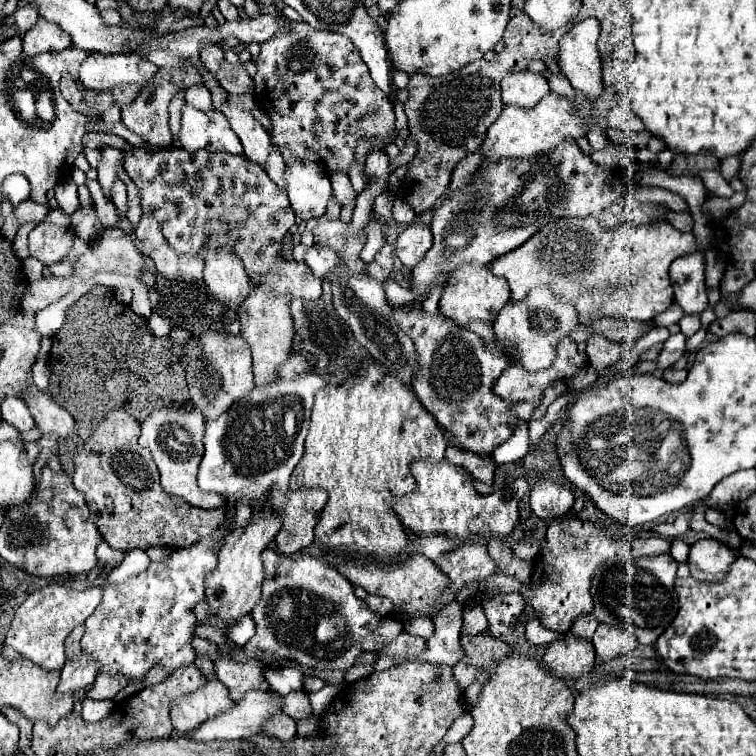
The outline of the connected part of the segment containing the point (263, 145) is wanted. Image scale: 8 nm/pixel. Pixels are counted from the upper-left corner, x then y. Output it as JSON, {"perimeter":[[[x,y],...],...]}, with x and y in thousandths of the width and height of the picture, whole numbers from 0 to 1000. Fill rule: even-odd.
{"perimeter":[[[299,135],[299,140],[294,140],[294,151],[302,156],[307,172],[315,177],[320,193],[323,193],[323,206],[339,217],[344,217],[347,222],[352,222],[354,214],[354,204],[357,204],[357,180],[352,175],[352,169],[347,169],[336,153],[331,148],[325,148],[317,138],[310,135]]]}

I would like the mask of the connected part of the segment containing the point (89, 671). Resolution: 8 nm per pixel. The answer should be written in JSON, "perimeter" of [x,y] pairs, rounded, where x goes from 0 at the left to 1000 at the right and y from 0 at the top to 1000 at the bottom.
{"perimeter":[[[106,865],[103,870],[87,873],[82,889],[79,889],[79,902],[74,915],[77,918],[98,918],[106,915],[108,910],[122,907],[127,899],[127,881],[124,876],[119,876],[119,870],[114,870],[111,865]]]}

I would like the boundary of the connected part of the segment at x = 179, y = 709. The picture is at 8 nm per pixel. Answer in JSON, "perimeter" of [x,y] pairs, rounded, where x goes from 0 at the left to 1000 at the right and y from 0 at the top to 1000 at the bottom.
{"perimeter":[[[278,899],[272,907],[267,907],[267,913],[230,929],[225,937],[230,966],[251,971],[267,955],[304,939],[310,931],[312,929],[304,923],[302,910],[288,899]]]}

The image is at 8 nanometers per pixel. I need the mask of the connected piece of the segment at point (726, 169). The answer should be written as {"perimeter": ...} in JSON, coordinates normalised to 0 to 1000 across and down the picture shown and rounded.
{"perimeter":[[[966,206],[966,209],[960,209],[960,212],[955,214],[952,228],[955,228],[955,233],[958,233],[960,238],[966,238],[971,230],[976,230],[979,217],[981,217],[979,212],[981,212],[981,206]]]}

